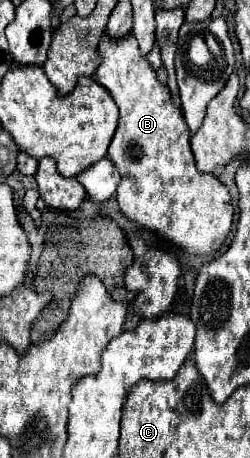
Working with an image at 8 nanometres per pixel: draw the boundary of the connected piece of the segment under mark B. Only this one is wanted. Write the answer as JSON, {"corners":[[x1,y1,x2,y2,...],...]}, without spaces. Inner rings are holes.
{"corners":[[132,35,120,41,104,37,98,45,98,53,102,57,102,63,96,69,94,79,102,87,106,87,106,91,112,95,114,103,120,109,120,123,108,147,108,157,122,177,116,193,120,211,140,229,148,229,162,235,166,241,174,243,188,255,206,255,218,251,226,241,234,219,230,193,228,187,220,183,214,175,198,173,190,149,190,133,186,129,180,109,172,105,170,89,156,79,156,71,148,65,146,57,140,55,138,43]]}

